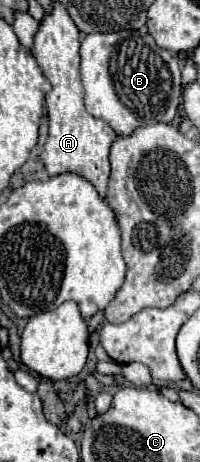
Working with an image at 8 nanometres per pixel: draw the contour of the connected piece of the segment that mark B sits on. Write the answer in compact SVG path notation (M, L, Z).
M112 32L88 34L80 46L80 72L84 94L88 94L86 110L94 118L106 120L116 134L132 134L136 126L172 122L178 112L182 84L178 60L160 48L148 32Z

